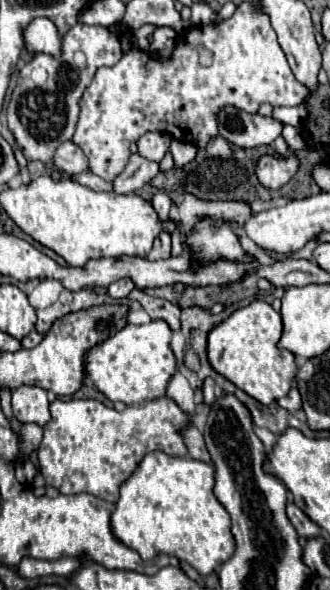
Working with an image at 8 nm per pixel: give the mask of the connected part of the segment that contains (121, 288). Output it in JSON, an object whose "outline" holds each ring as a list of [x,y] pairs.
{"outline":[[[116,281],[108,287],[108,295],[112,299],[124,299],[128,297],[128,293],[134,289],[134,283],[132,281]]]}

